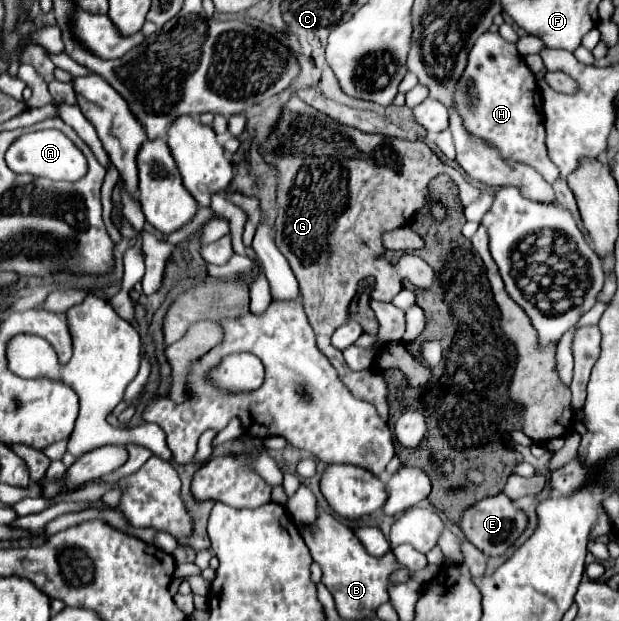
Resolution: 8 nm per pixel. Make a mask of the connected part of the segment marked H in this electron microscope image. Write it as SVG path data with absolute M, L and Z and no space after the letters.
M491 31L483 33L469 53L467 69L455 89L455 101L465 121L465 129L469 133L479 135L489 143L493 143L493 147L497 147L503 157L535 167L549 183L557 179L559 171L553 165L553 161L547 157L547 149L545 149L545 127L543 127L543 111L541 111L541 95L539 95L537 79L513 43L505 41L499 33L491 33Z

